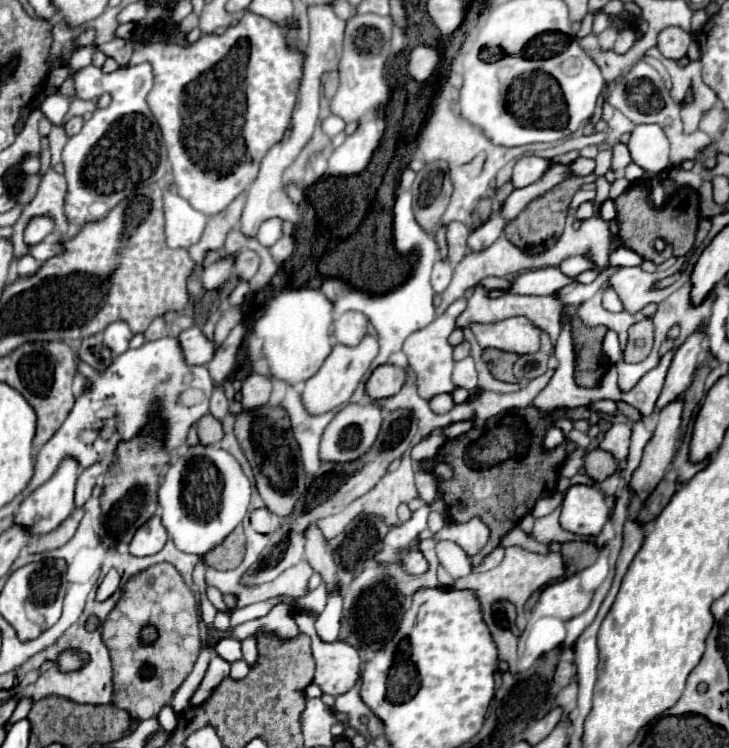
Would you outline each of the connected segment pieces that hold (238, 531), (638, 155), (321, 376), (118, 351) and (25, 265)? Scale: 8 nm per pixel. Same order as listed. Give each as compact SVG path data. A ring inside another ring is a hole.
M236 527L218 547L214 547L208 555L206 555L206 565L214 567L214 569L234 569L242 563L244 557L244 531L242 527Z
M636 125L628 141L628 151L630 151L632 163L642 167L644 171L650 171L654 175L668 171L670 181L674 181L678 187L692 189L692 171L676 169L670 163L670 157L668 157L670 143L660 125Z
M366 335L360 341L360 345L356 345L356 347L334 345L332 353L324 361L324 365L318 369L318 373L306 381L302 399L304 399L304 405L308 407L308 411L324 413L324 411L332 411L332 409L348 403L348 399L356 391L358 383L362 381L362 377L370 369L370 363L376 355L378 355L378 339L374 335Z
M114 321L102 331L102 345L110 349L114 355L122 355L128 349L132 339L132 331L126 321Z
M30 255L20 257L16 261L16 271L18 271L20 277L32 277L32 275L36 275L38 269L40 269L40 263L34 257L30 257Z

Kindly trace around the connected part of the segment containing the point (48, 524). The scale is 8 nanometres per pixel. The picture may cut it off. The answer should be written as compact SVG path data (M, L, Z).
M64 457L62 463L58 465L56 473L22 501L22 505L16 513L16 523L28 527L34 535L54 531L74 509L74 487L76 487L76 479L78 479L80 471L82 471L80 463L74 457Z

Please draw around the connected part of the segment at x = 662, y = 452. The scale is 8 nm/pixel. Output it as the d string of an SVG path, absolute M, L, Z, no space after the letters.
M680 399L672 401L658 413L656 431L648 441L642 461L630 479L630 491L640 499L640 503L644 503L650 497L650 493L656 489L656 485L664 479L676 455L680 415L682 415Z

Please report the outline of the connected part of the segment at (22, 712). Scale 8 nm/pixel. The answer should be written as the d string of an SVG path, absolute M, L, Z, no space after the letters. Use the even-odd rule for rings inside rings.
M26 697L26 699L22 699L20 703L18 703L18 707L16 707L16 711L12 713L12 717L10 717L10 723L16 723L16 721L20 721L20 719L24 719L26 715L28 715L28 711L30 711L30 707L32 707L32 699L30 697Z

